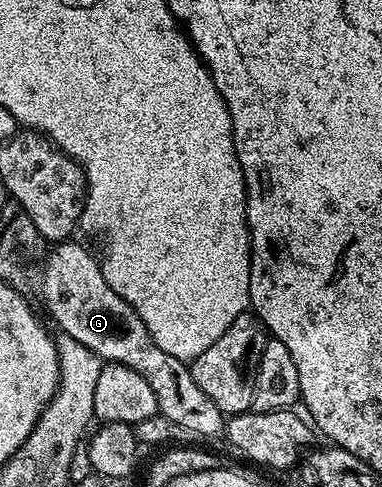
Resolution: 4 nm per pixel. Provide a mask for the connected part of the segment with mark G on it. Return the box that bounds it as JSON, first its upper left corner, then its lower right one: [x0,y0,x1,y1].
[40,242,226,436]

